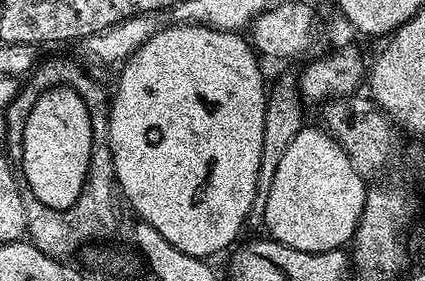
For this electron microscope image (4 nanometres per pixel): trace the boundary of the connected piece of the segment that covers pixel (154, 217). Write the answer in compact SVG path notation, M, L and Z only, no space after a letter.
M173 23L168 26L158 29L134 55L124 60L120 68L122 71L117 79L117 95L115 91L109 113L109 148L113 154L116 186L120 194L122 191L126 201L133 206L136 218L163 233L163 237L167 237L167 241L171 241L175 249L197 259L205 259L213 257L209 255L219 254L224 247L232 248L238 242L237 234L240 233L241 226L246 226L251 213L251 205L255 201L255 185L259 177L259 157L263 157L267 86L265 87L265 79L261 76L261 67L257 64L259 56L254 51L252 42L244 34L221 31L218 27L205 27L202 23Z

